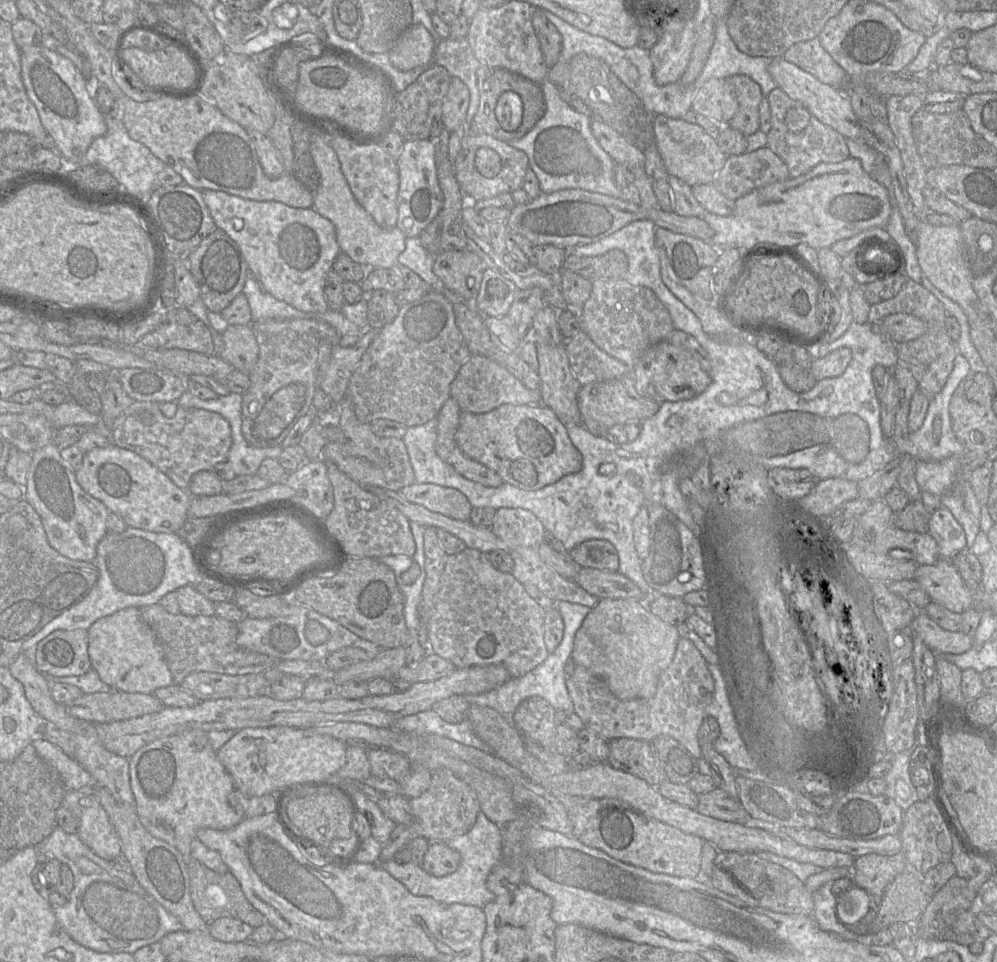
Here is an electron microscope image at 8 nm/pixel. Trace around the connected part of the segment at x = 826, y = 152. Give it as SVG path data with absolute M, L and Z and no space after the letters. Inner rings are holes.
M780 88L767 96L771 127L766 147L787 165L789 177L798 177L819 163L839 163L849 157L845 137L819 122L800 102L789 98Z

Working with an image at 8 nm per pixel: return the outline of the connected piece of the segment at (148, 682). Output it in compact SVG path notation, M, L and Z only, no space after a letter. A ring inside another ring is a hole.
M128 607L96 620L87 630L88 655L91 667L100 679L114 690L127 693L152 694L157 688L173 684L164 651L152 629L143 621L139 608Z

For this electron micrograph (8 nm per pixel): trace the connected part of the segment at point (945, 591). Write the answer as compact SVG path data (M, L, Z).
M945 558L930 565L919 565L914 579L928 593L931 601L948 610L963 613L975 604L975 591L969 588L958 570Z

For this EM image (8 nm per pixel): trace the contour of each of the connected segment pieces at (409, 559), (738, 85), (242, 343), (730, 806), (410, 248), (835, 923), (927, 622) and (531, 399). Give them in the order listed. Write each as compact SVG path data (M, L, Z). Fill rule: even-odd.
M410 522L408 525L415 543L412 556L382 556L380 562L388 566L395 574L398 586L404 596L403 616L409 632L409 638L417 638L419 631L419 603L425 579L423 533L424 527Z
M745 75L726 78L734 90L738 109L726 126L740 131L745 137L759 129L759 104L762 93L759 85Z
M229 325L221 336L220 358L249 376L259 355L259 346L252 325Z
M719 788L697 797L695 810L717 820L738 824L749 824L751 818L737 800Z
M419 237L406 238L405 249L398 256L399 265L405 266L416 273L434 292L441 292L453 305L465 303L462 298L444 288L440 279L433 273L434 255L429 254L421 245Z
M831 882L822 885L813 893L812 917L820 929L833 933L844 940L865 940L866 935L856 935L838 920L836 901L837 898L831 893Z
M917 612L909 626L912 634L919 635L936 655L955 655L968 651L973 644L973 636L960 631L941 628L925 612Z
M470 355L458 367L448 388L448 398L454 400L460 414L484 414L501 406L540 405L539 390L527 389L505 369Z

